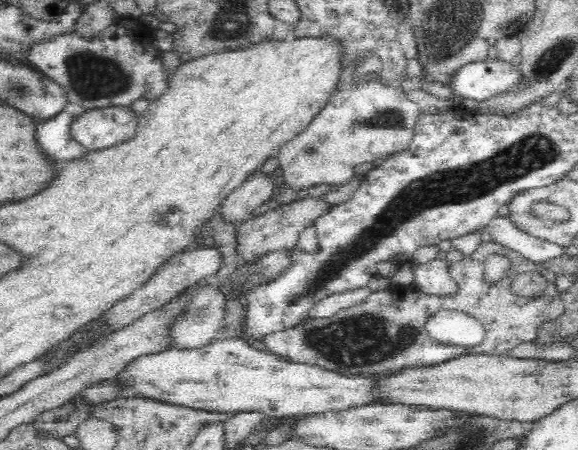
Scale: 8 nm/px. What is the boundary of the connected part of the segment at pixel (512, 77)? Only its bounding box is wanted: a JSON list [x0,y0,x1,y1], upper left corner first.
[444,58,519,101]

